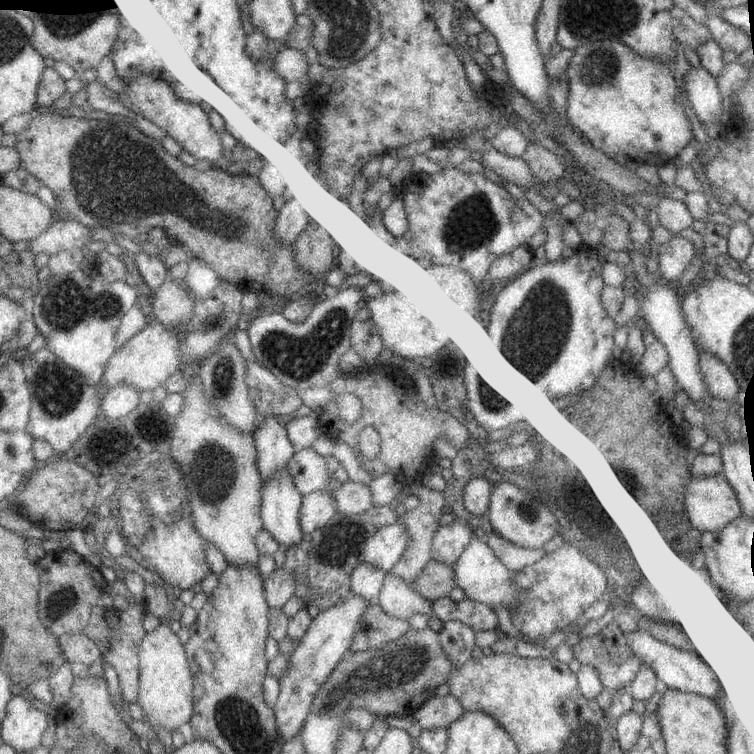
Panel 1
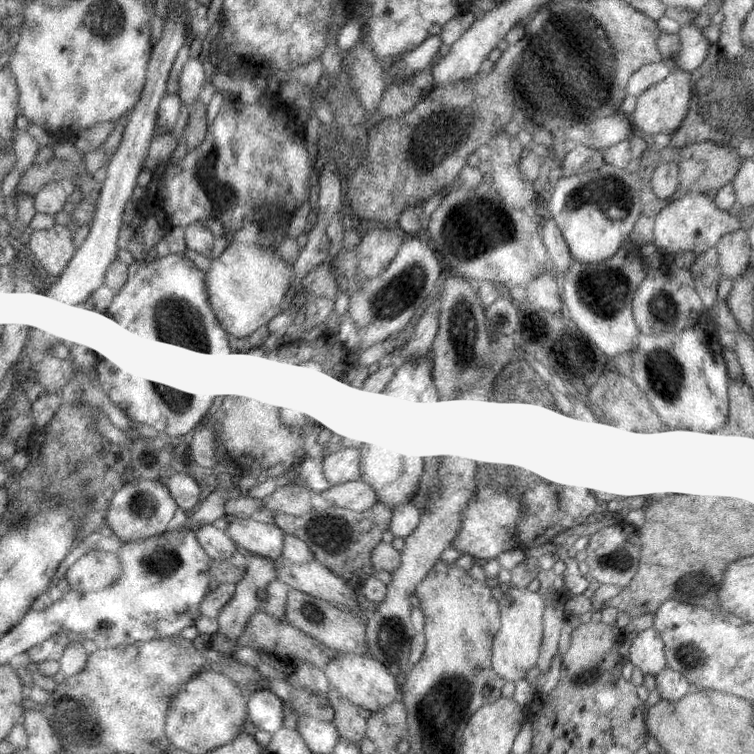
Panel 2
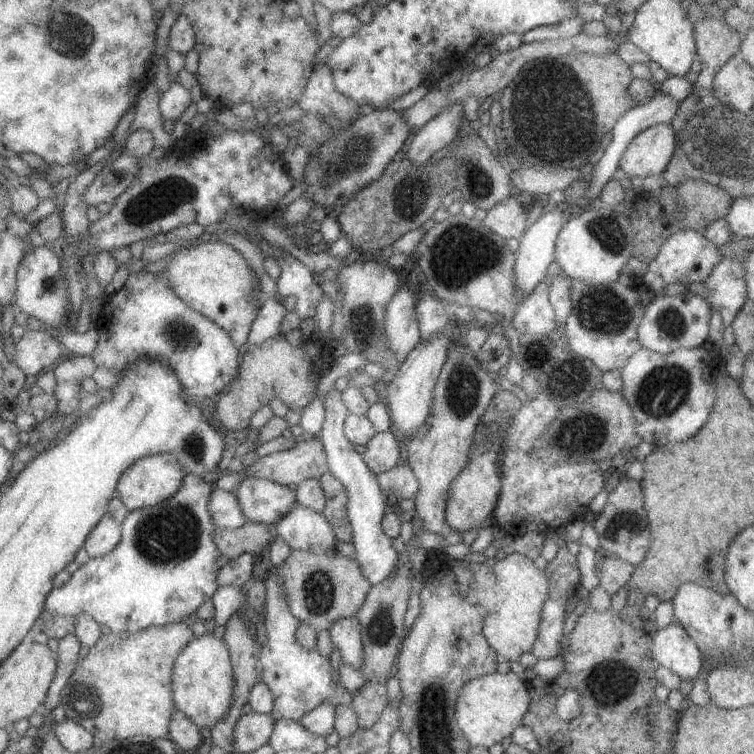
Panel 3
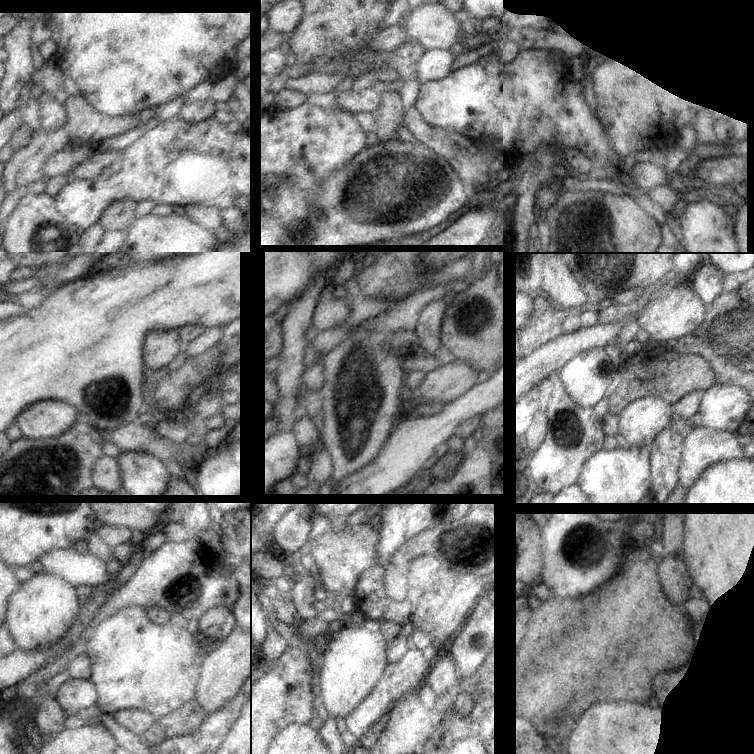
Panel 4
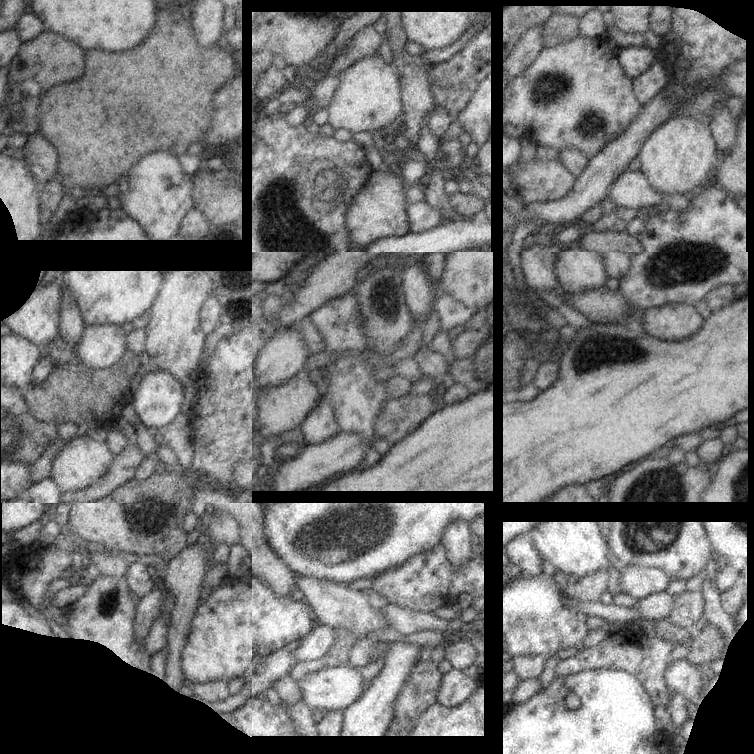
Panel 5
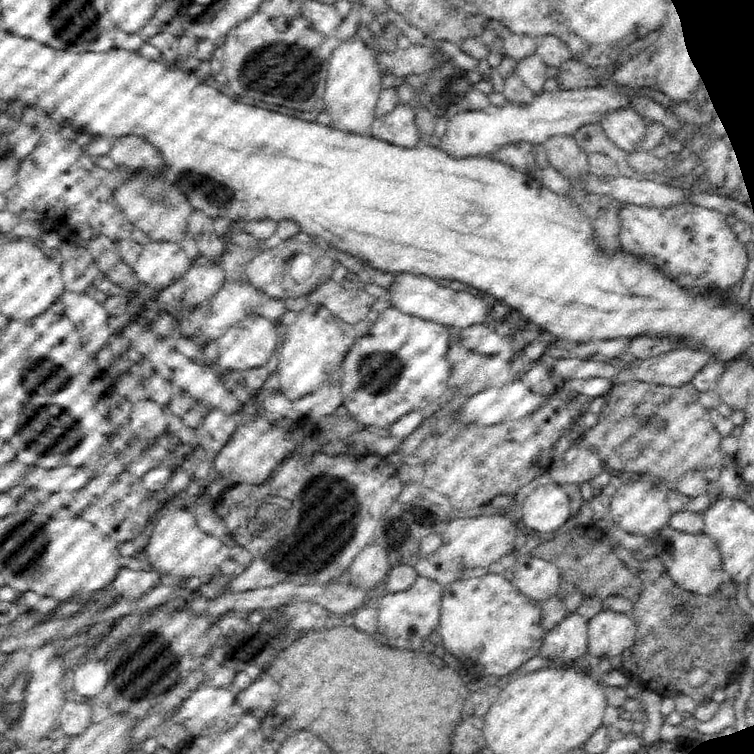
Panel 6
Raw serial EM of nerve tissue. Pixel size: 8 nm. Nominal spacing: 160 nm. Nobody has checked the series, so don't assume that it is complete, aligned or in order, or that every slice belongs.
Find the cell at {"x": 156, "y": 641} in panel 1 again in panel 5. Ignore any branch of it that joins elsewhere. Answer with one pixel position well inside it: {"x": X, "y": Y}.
{"x": 368, "y": 97}

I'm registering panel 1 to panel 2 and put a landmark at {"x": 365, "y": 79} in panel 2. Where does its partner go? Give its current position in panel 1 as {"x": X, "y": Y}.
{"x": 332, "y": 164}

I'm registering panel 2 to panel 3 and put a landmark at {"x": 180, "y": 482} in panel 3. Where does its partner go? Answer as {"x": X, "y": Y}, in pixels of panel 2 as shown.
{"x": 160, "y": 516}

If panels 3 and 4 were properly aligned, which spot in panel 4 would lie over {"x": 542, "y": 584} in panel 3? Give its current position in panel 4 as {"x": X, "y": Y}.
{"x": 387, "y": 669}

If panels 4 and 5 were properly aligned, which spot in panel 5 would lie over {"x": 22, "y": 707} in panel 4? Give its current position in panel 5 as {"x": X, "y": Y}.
{"x": 694, "y": 46}

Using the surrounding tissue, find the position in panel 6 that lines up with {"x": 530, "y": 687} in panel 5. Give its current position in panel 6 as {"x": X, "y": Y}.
{"x": 488, "y": 39}

